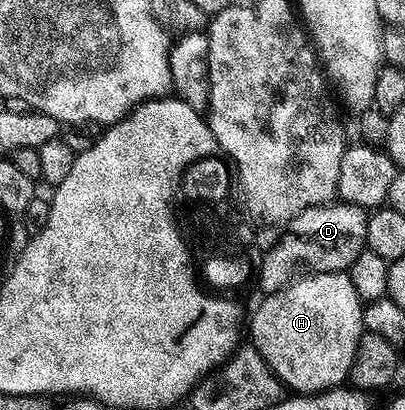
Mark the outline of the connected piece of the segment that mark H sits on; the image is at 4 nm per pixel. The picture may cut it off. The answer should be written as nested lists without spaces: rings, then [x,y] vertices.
[[[307,273],[293,280],[288,286],[273,293],[266,293],[258,304],[253,319],[248,319],[247,334],[251,345],[267,360],[290,391],[302,394],[320,394],[322,390],[340,387],[349,377],[349,369],[355,360],[357,345],[365,330],[363,324],[363,303],[351,284],[348,273]]]

